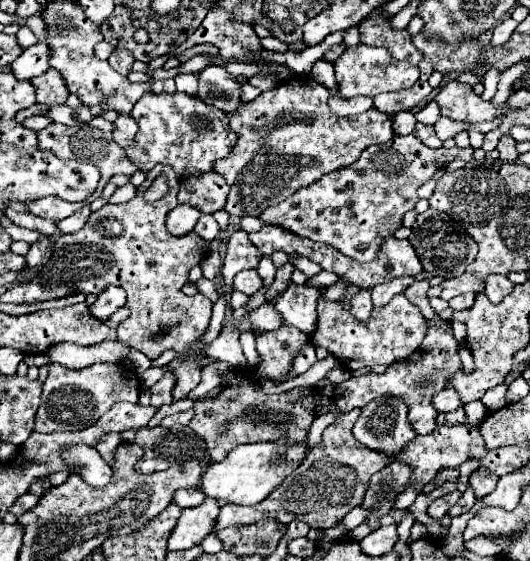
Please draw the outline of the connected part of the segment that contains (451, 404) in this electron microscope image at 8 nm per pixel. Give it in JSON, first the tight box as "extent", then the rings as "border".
{"extent":[432,386,462,412],"border":[[[452,386],[444,388],[442,392],[438,392],[432,402],[434,402],[438,412],[450,412],[450,410],[458,410],[462,406],[462,400],[460,400],[458,392]]]}

